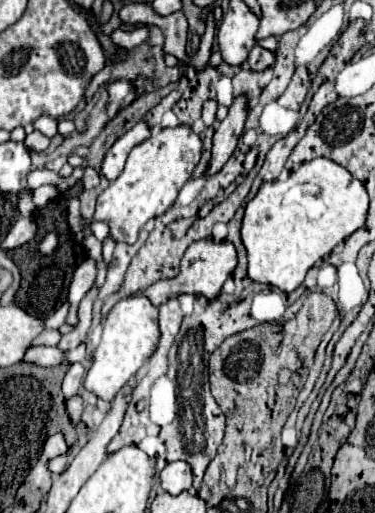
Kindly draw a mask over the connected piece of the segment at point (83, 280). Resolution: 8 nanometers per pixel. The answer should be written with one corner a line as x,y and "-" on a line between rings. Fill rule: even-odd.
87,259
77,267
73,281
71,281
71,287
69,287
69,313
67,313
67,319
65,319
67,325
75,327
79,323
77,307
79,307
79,301
85,297
85,293
95,283
95,275
97,275
97,267
95,267
93,259

